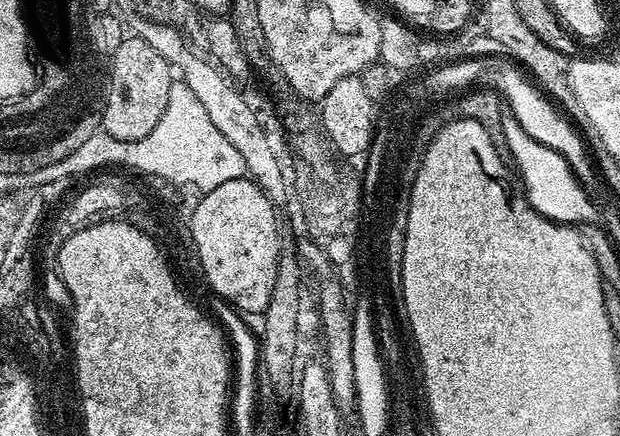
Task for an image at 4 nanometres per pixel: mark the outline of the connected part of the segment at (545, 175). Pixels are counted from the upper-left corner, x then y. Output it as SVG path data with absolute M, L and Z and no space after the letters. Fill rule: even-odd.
M509 110L501 111L498 123L500 123L500 132L504 135L505 145L503 144L503 147L506 152L506 147L508 147L507 155L518 173L518 180L523 185L524 195L527 196L532 206L538 206L538 212L558 224L601 223L600 210L590 202L586 191L579 184L578 178L571 172L571 168L562 154L556 153L549 146L544 146L542 142L535 141L529 134L526 134L519 124L518 118ZM531 180L536 180L536 184L528 184Z

